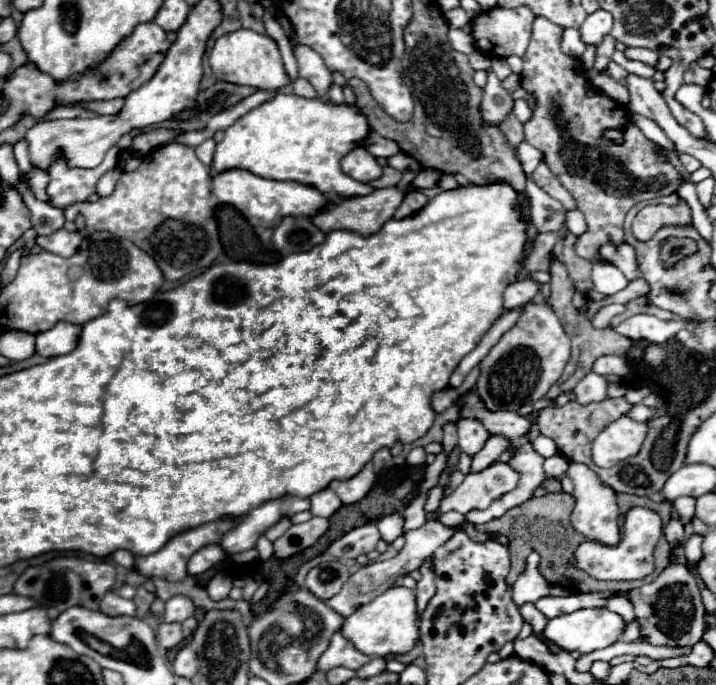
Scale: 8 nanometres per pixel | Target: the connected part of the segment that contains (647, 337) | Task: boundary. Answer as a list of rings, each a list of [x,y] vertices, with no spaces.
[[[636,314],[626,318],[622,324],[618,324],[614,330],[630,340],[644,340],[650,344],[664,344],[682,328],[678,320],[660,320],[656,316],[648,314]]]

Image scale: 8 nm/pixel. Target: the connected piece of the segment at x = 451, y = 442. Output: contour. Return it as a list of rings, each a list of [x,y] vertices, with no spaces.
[[[446,424],[444,426],[444,440],[442,440],[442,452],[446,454],[446,458],[456,448],[456,444],[458,444],[458,440],[456,440],[456,428],[454,428],[454,424]]]

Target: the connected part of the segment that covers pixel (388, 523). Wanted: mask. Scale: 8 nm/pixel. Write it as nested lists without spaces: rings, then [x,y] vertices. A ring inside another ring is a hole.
[[[400,512],[390,514],[390,516],[384,516],[384,518],[380,518],[376,524],[378,524],[378,528],[380,528],[382,538],[384,538],[388,544],[392,544],[398,536],[404,534],[404,514],[400,514]]]

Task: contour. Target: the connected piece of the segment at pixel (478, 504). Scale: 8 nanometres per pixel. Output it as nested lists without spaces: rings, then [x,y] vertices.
[[[506,462],[492,464],[484,472],[468,474],[466,480],[452,492],[442,496],[438,514],[456,510],[460,514],[468,514],[476,508],[488,508],[492,500],[500,498],[504,492],[510,492],[516,486],[516,472],[508,468]]]

